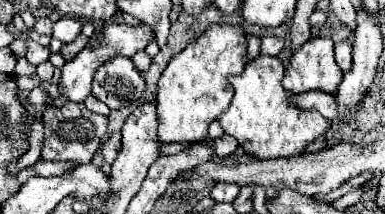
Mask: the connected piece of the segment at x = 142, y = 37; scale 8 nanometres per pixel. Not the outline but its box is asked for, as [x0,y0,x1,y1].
[61,23,155,103]

